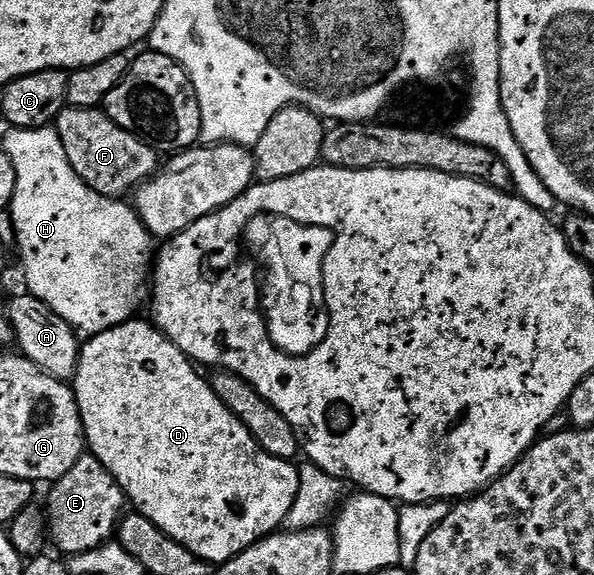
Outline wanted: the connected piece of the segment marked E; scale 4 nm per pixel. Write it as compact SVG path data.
M91 455L80 457L49 489L46 529L51 544L53 541L64 555L94 551L117 536L120 519L126 512L126 498L114 475L102 467L99 459Z

